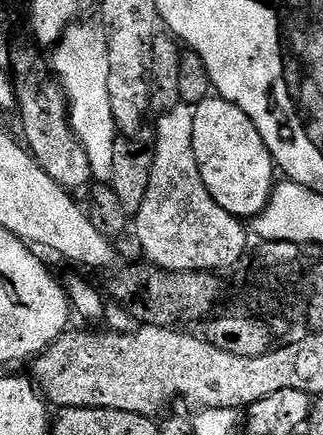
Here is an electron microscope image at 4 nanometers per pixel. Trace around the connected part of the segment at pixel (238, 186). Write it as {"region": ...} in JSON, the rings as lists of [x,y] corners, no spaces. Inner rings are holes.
{"region":[[[211,97],[197,104],[194,107],[192,121],[192,149],[196,153],[196,165],[200,169],[200,177],[204,177],[204,185],[208,193],[212,193],[220,209],[228,209],[228,213],[232,213],[236,218],[250,221],[264,209],[264,205],[268,205],[276,182],[274,159],[268,153],[260,133],[256,133],[256,125],[252,125],[244,109],[236,109],[236,105],[221,97]]]}

